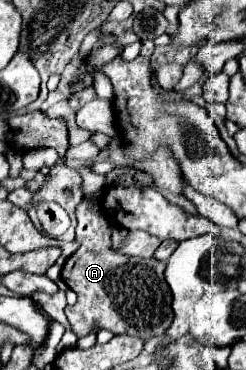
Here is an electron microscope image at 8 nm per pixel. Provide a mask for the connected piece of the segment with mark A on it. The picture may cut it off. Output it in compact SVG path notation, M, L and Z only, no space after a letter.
M83 200L77 210L79 250L65 262L63 280L79 296L75 306L65 308L71 332L77 336L89 334L95 326L107 328L113 334L129 334L143 340L165 334L173 322L171 290L165 282L165 262L155 258L131 258L111 250L113 224L107 214L93 202Z

